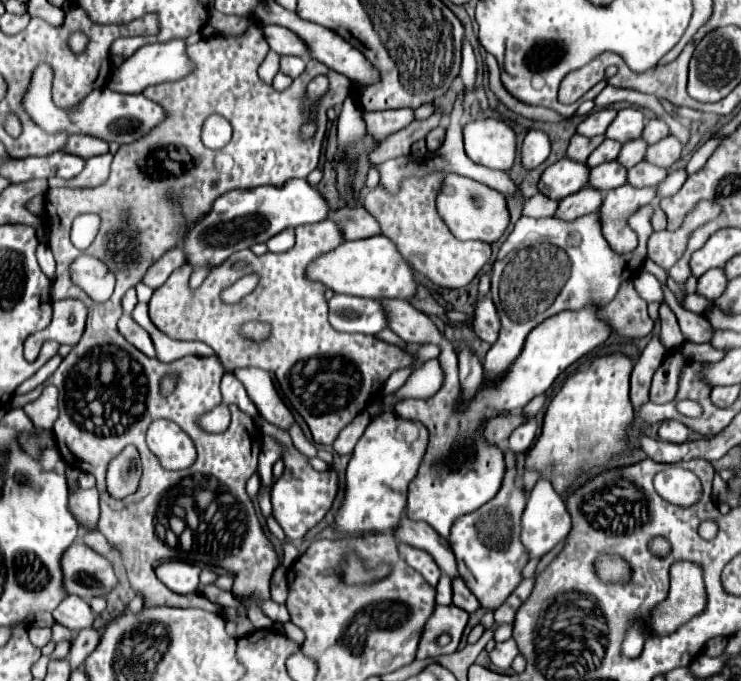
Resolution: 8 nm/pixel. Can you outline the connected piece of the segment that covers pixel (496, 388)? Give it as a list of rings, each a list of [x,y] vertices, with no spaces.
[[[385,299],[383,307],[389,317],[389,329],[393,329],[403,341],[433,343],[439,345],[439,361],[445,371],[443,387],[429,399],[403,399],[395,405],[397,417],[409,421],[421,421],[429,431],[427,453],[419,465],[415,479],[407,493],[407,517],[413,521],[429,523],[441,537],[449,535],[453,521],[467,515],[487,501],[491,501],[505,477],[505,453],[489,443],[483,435],[483,423],[495,413],[509,409],[523,409],[535,395],[545,393],[553,381],[579,357],[593,351],[607,341],[611,329],[595,317],[597,307],[585,307],[579,311],[561,311],[537,325],[525,339],[525,347],[515,363],[497,381],[485,379],[475,397],[467,403],[461,397],[461,383],[457,371],[457,355],[453,343],[437,329],[437,325],[409,301]]]

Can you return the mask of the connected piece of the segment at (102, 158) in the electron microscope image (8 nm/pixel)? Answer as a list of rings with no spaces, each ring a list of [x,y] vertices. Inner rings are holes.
[[[111,153],[91,157],[91,159],[87,159],[85,169],[77,177],[73,177],[69,181],[53,177],[53,179],[49,179],[49,187],[95,187],[95,185],[101,185],[109,177],[111,159],[113,159]]]

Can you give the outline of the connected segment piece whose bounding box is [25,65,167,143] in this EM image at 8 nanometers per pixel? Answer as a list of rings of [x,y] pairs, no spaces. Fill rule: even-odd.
[[[39,65],[35,69],[29,93],[25,95],[27,113],[31,115],[31,119],[37,125],[41,125],[49,133],[57,133],[57,131],[67,131],[71,135],[73,133],[89,133],[89,135],[95,135],[105,141],[133,143],[139,137],[145,137],[147,133],[151,133],[151,129],[155,129],[155,125],[159,125],[161,121],[167,119],[167,111],[159,103],[145,99],[145,95],[123,95],[123,93],[115,93],[111,89],[97,89],[87,99],[83,99],[75,109],[61,111],[51,101],[51,79],[53,79],[53,73],[51,73],[49,65]]]

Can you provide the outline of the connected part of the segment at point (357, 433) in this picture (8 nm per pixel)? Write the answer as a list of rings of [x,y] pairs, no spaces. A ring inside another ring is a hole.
[[[359,413],[359,415],[339,433],[339,437],[335,439],[335,443],[333,443],[335,453],[339,453],[339,455],[351,455],[351,453],[353,453],[353,447],[355,447],[355,443],[357,443],[357,439],[363,435],[363,431],[367,429],[369,421],[371,421],[369,413]]]

